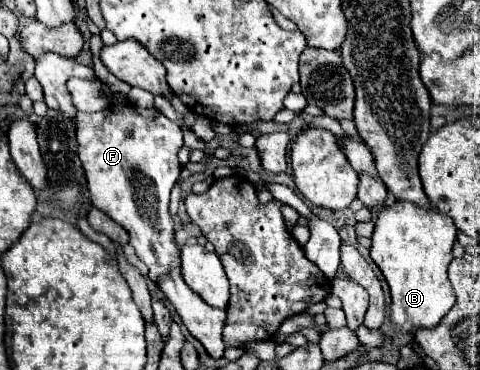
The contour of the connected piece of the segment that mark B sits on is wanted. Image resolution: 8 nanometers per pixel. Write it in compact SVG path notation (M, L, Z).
M395 201L393 207L381 209L371 239L371 259L385 275L391 291L389 319L393 329L397 333L413 333L415 329L433 329L439 325L455 305L447 272L457 239L457 227L451 217L435 209L427 211L411 203Z

